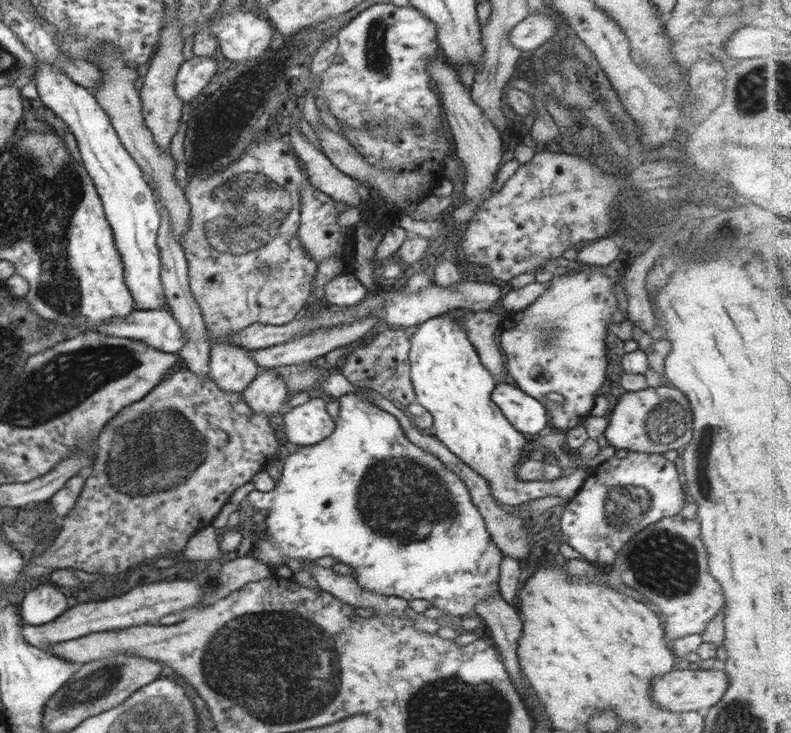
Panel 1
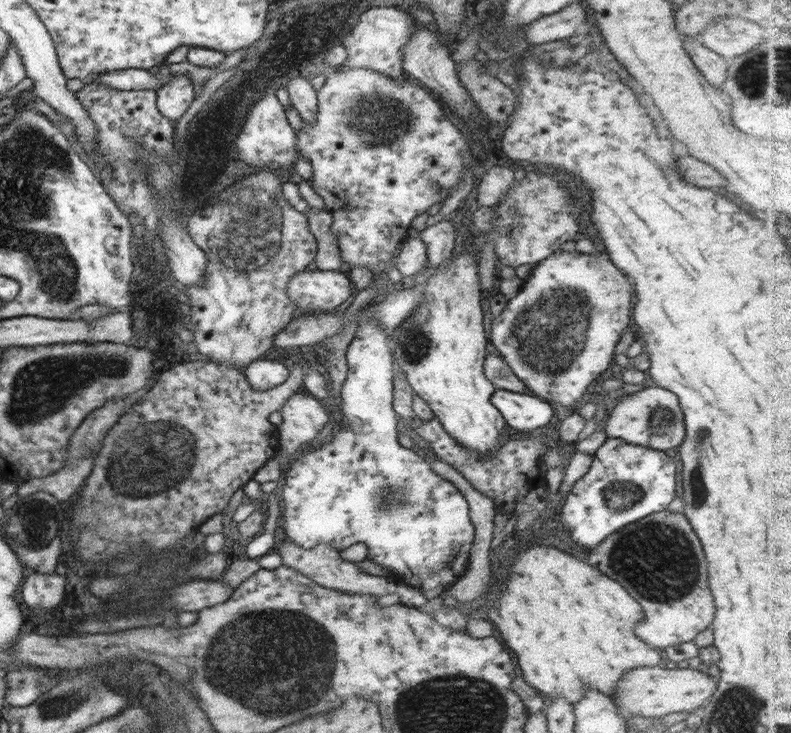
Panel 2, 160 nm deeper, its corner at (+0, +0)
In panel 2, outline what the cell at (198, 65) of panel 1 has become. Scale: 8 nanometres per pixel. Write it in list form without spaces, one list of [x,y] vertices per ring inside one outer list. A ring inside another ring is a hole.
[[[173,75],[173,79],[156,91],[160,114],[177,122],[194,100],[194,87],[186,75]]]

